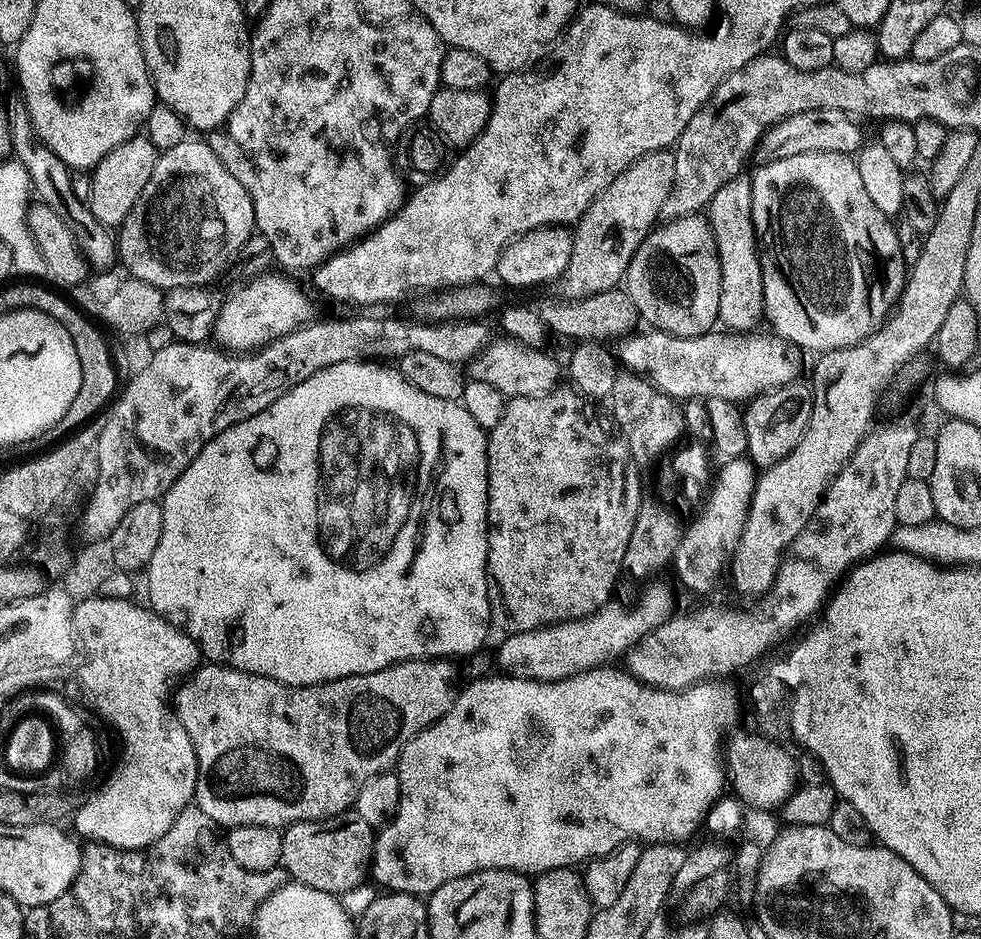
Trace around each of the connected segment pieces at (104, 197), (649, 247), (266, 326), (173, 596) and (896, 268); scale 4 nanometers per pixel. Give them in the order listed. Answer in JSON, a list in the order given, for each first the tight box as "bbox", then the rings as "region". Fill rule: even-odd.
[{"bbox":[90,134,158,230],"region":[[[137,134],[122,142],[122,146],[114,146],[114,150],[110,150],[110,154],[106,154],[106,158],[102,158],[96,167],[91,169],[90,207],[94,218],[98,218],[98,222],[102,222],[105,229],[111,230],[112,227],[115,229],[123,224],[134,205],[140,203],[140,198],[154,174],[157,155],[158,149],[154,146],[154,142],[150,142],[147,135]]]},{"bbox":[626,215,720,338],"region":[[[707,215],[680,216],[653,228],[630,262],[626,291],[653,329],[689,338],[711,333],[720,314],[720,263]]]},{"bbox":[214,274,313,354],"region":[[[268,274],[253,275],[221,308],[219,305],[215,313],[214,334],[216,332],[221,349],[232,354],[264,350],[293,335],[313,319],[312,300],[288,277],[291,275],[264,275]]]},{"bbox":[146,360,492,688],"region":[[[351,360],[351,361],[350,361],[350,362],[338,362],[338,363],[337,363],[337,364],[335,364],[335,365],[334,365],[334,366],[326,366],[326,370],[318,370],[318,371],[317,371],[317,372],[315,372],[315,373],[314,373],[314,374],[310,374],[310,378],[306,378],[306,379],[305,379],[305,380],[303,380],[303,381],[302,381],[302,382],[298,382],[298,383],[297,383],[297,384],[296,384],[296,385],[295,385],[295,386],[293,386],[293,387],[292,387],[292,389],[290,389],[290,390],[289,390],[289,391],[288,391],[288,392],[287,392],[287,393],[286,393],[286,394],[282,394],[282,395],[281,395],[281,396],[279,396],[279,398],[278,398],[278,399],[277,399],[277,400],[275,400],[275,402],[273,402],[273,403],[272,403],[272,404],[271,404],[271,405],[270,405],[270,406],[266,406],[266,407],[265,407],[265,408],[263,408],[263,409],[262,409],[262,410],[261,410],[261,412],[259,412],[259,413],[258,413],[258,414],[254,414],[254,415],[253,415],[253,416],[248,416],[248,417],[247,417],[247,418],[245,418],[245,420],[243,420],[243,421],[242,421],[242,422],[238,422],[238,423],[237,423],[237,424],[235,424],[235,425],[234,425],[234,426],[230,426],[230,427],[229,427],[229,428],[227,428],[227,429],[226,429],[226,430],[222,430],[222,431],[221,431],[221,432],[220,432],[220,433],[218,433],[218,435],[217,435],[217,436],[215,436],[215,438],[214,438],[214,439],[212,439],[212,441],[211,441],[211,442],[210,442],[210,443],[209,443],[209,444],[207,444],[207,446],[205,446],[205,447],[204,447],[204,448],[203,448],[203,450],[201,450],[201,451],[200,451],[200,453],[199,453],[199,454],[198,454],[198,458],[194,458],[194,462],[190,462],[190,466],[186,466],[186,467],[185,467],[185,468],[184,468],[184,473],[182,473],[182,475],[180,475],[180,477],[179,477],[179,478],[178,478],[178,479],[176,479],[176,481],[174,481],[174,483],[173,483],[173,484],[172,484],[172,485],[171,485],[171,486],[170,486],[170,490],[169,490],[169,491],[168,491],[168,492],[165,492],[165,493],[164,493],[164,495],[163,495],[163,497],[162,497],[162,507],[163,507],[163,509],[164,509],[164,513],[163,513],[163,514],[162,514],[162,538],[158,538],[158,550],[154,550],[154,554],[153,554],[153,555],[152,555],[152,557],[151,557],[151,558],[150,558],[150,562],[149,562],[149,563],[148,563],[148,565],[146,565],[146,573],[147,573],[147,572],[148,572],[148,600],[149,600],[149,601],[148,601],[148,600],[147,600],[147,603],[148,603],[148,604],[149,604],[149,605],[150,605],[150,607],[151,607],[151,609],[152,609],[152,611],[154,611],[154,612],[156,612],[156,613],[157,613],[157,614],[158,614],[158,615],[160,615],[160,616],[162,616],[162,617],[164,617],[164,619],[166,619],[166,620],[168,620],[168,621],[170,621],[170,623],[172,623],[172,625],[174,625],[174,626],[175,626],[175,627],[176,627],[176,628],[179,628],[179,629],[180,629],[180,631],[182,631],[182,632],[185,632],[185,633],[186,633],[186,634],[187,634],[187,635],[188,635],[188,637],[190,637],[190,638],[191,638],[191,639],[192,639],[192,640],[193,640],[193,642],[194,642],[194,643],[195,643],[195,644],[196,644],[196,645],[198,645],[198,647],[200,647],[200,650],[201,650],[201,653],[202,653],[202,656],[203,656],[203,659],[204,659],[204,660],[205,660],[205,661],[208,661],[208,662],[211,662],[211,663],[213,663],[213,664],[222,664],[222,665],[224,665],[224,667],[226,667],[226,668],[236,668],[236,669],[238,669],[238,671],[240,671],[240,672],[249,672],[249,673],[250,673],[250,674],[258,674],[258,675],[259,675],[259,676],[265,676],[265,677],[266,677],[266,678],[270,678],[270,679],[271,679],[271,680],[277,680],[277,681],[278,681],[278,682],[282,682],[282,683],[283,683],[283,684],[286,684],[286,685],[289,685],[289,686],[291,686],[291,687],[293,687],[293,688],[302,688],[302,687],[305,687],[305,686],[307,686],[307,685],[310,685],[310,684],[321,684],[321,683],[322,683],[322,682],[326,682],[326,681],[327,681],[327,680],[337,680],[337,679],[338,679],[338,678],[342,678],[342,677],[343,677],[343,676],[353,676],[353,675],[354,675],[354,674],[366,674],[366,673],[367,673],[367,672],[373,672],[373,671],[374,671],[374,670],[382,670],[382,669],[383,669],[383,668],[385,668],[385,667],[386,667],[386,666],[390,666],[390,665],[391,665],[391,664],[397,664],[397,663],[398,663],[398,662],[402,662],[402,661],[403,661],[403,660],[426,660],[426,659],[429,659],[429,658],[457,658],[457,657],[456,657],[456,656],[468,656],[468,655],[470,655],[470,654],[471,654],[471,652],[476,652],[476,651],[478,651],[478,650],[479,650],[479,648],[480,648],[480,647],[482,647],[482,646],[483,646],[483,644],[484,644],[484,639],[486,639],[486,638],[487,638],[487,636],[488,636],[488,628],[489,628],[489,629],[490,629],[490,621],[491,621],[491,619],[492,619],[492,607],[491,607],[491,606],[490,606],[490,602],[489,602],[489,601],[488,601],[488,438],[487,438],[487,435],[486,435],[486,432],[485,432],[485,429],[483,429],[483,428],[480,428],[480,427],[479,427],[479,426],[478,426],[478,422],[474,422],[474,418],[470,418],[470,414],[466,414],[466,410],[465,410],[465,409],[464,409],[464,405],[463,405],[463,404],[461,404],[461,403],[459,403],[459,402],[457,402],[457,401],[455,401],[455,400],[442,400],[442,399],[436,399],[436,398],[430,398],[430,394],[422,394],[422,390],[418,390],[418,386],[414,386],[414,385],[413,385],[413,384],[412,384],[412,383],[410,383],[410,381],[408,381],[408,380],[407,380],[407,378],[406,378],[406,377],[405,377],[405,376],[403,376],[403,374],[402,374],[402,373],[400,373],[400,370],[399,370],[399,367],[396,367],[396,366],[389,366],[389,365],[388,365],[388,364],[387,364],[387,363],[384,363],[384,362],[373,362],[373,361],[371,361],[371,360]]]},{"bbox":[751,152,906,354],"region":[[[807,152],[806,154],[794,154],[790,158],[782,158],[776,160],[773,164],[765,164],[755,169],[756,176],[751,177],[752,182],[752,221],[756,227],[756,239],[760,249],[760,265],[762,266],[762,286],[764,287],[764,314],[767,323],[772,323],[771,331],[775,335],[780,336],[784,340],[788,340],[792,344],[796,344],[802,350],[813,348],[816,354],[823,354],[825,352],[837,352],[844,348],[855,348],[857,344],[863,343],[868,337],[875,335],[885,321],[888,319],[890,313],[895,309],[900,293],[904,291],[904,281],[906,279],[906,265],[904,262],[904,255],[900,253],[900,237],[897,229],[892,229],[893,221],[884,215],[882,210],[878,210],[878,206],[874,206],[874,202],[870,202],[870,197],[867,196],[866,190],[862,190],[862,177],[858,175],[858,166],[855,159],[851,155],[842,152]]]}]

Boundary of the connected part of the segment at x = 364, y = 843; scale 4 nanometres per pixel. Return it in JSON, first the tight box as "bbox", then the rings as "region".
{"bbox":[280,818,374,898],"region":[[[329,818],[323,822],[303,820],[289,824],[282,832],[280,864],[295,883],[329,892],[340,898],[361,887],[369,879],[374,864],[374,829],[359,818]]]}

